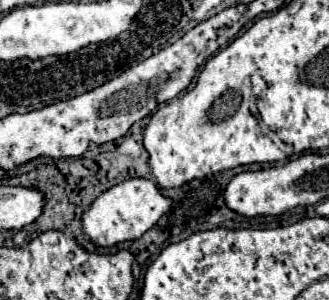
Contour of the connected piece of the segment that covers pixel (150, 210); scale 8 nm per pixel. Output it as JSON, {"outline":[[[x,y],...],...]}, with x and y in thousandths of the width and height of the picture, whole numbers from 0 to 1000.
{"outline":[[[389,597],[365,617],[304,643],[267,703],[249,710],[249,763],[298,823],[347,823],[377,803],[426,797],[474,737],[517,697],[523,663],[498,657],[486,630],[450,597]]]}

